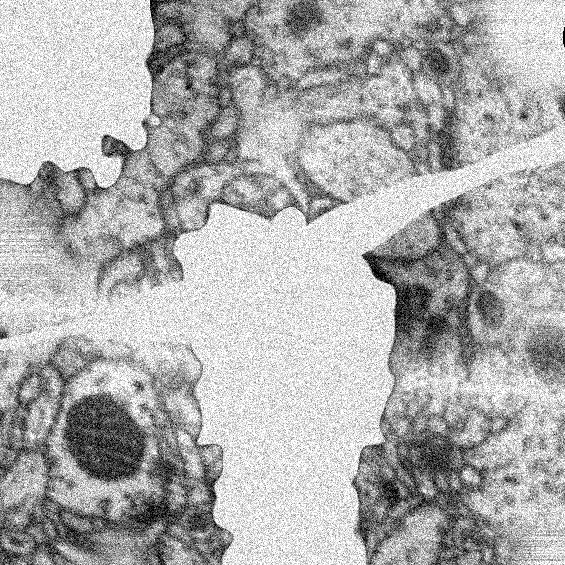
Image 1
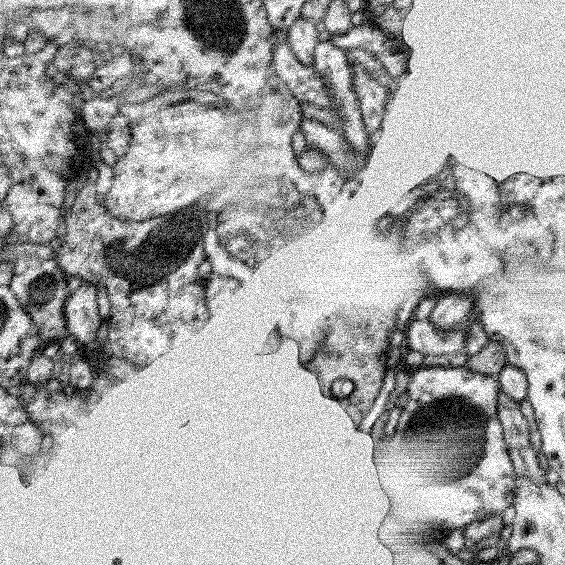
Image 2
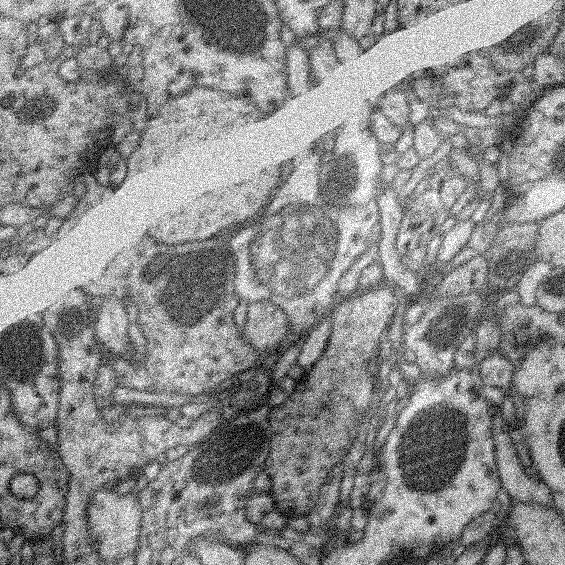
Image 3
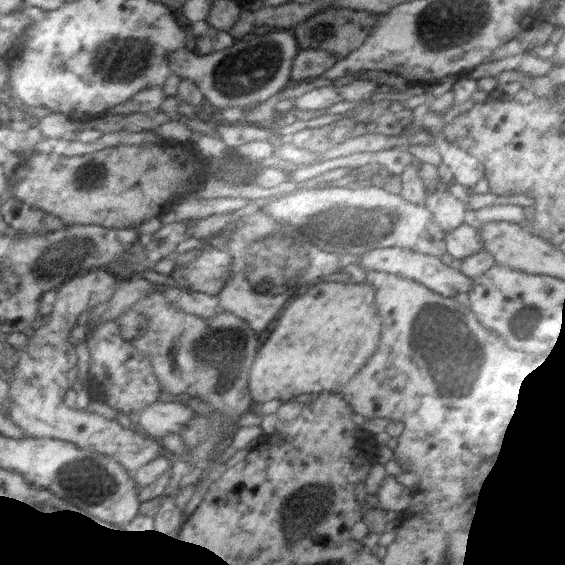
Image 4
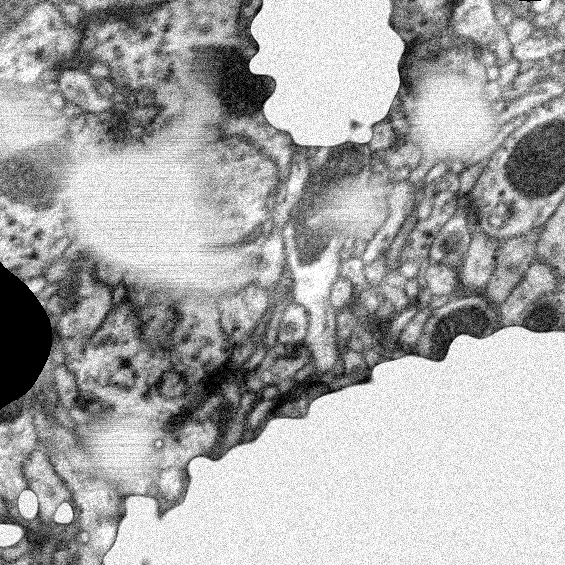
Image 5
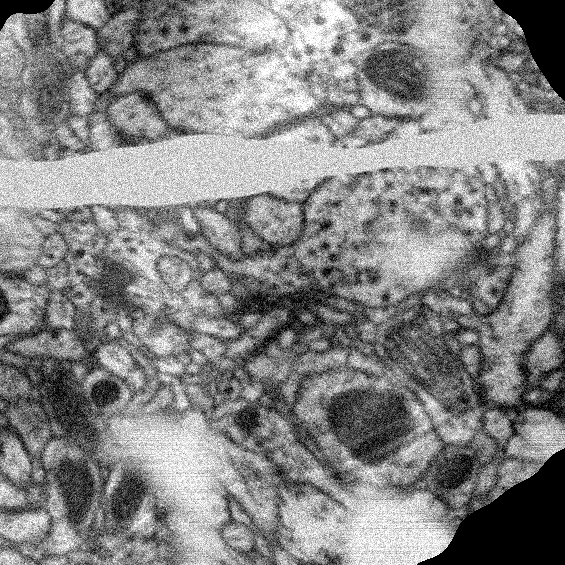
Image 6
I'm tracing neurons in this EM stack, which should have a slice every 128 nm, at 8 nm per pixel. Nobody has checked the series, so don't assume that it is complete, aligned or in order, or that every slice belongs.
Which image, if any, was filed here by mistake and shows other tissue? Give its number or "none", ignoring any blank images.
none

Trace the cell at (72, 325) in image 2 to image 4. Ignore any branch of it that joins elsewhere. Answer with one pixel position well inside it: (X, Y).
(159, 417)

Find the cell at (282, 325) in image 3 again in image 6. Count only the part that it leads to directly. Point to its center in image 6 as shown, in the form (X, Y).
(281, 224)

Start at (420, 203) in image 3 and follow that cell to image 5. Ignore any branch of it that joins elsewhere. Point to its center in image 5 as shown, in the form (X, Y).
(438, 203)

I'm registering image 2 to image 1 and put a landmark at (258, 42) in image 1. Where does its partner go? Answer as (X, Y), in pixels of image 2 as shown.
(260, 42)

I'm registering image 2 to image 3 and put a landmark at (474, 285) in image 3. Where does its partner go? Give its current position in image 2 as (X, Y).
(493, 290)

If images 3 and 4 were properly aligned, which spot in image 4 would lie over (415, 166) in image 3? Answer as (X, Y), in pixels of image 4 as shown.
(389, 162)

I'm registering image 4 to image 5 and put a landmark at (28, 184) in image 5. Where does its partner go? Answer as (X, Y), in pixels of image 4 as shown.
(290, 515)

